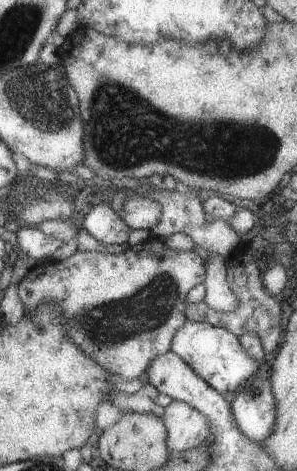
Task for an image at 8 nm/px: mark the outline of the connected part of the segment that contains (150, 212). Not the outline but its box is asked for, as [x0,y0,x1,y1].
[117,195,160,233]

